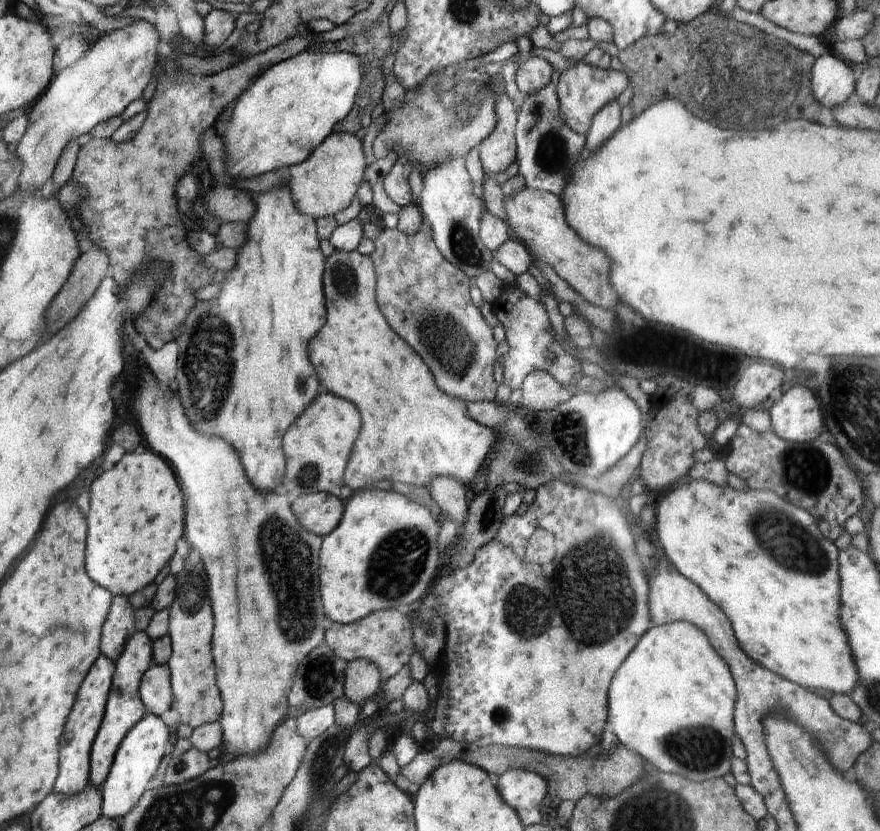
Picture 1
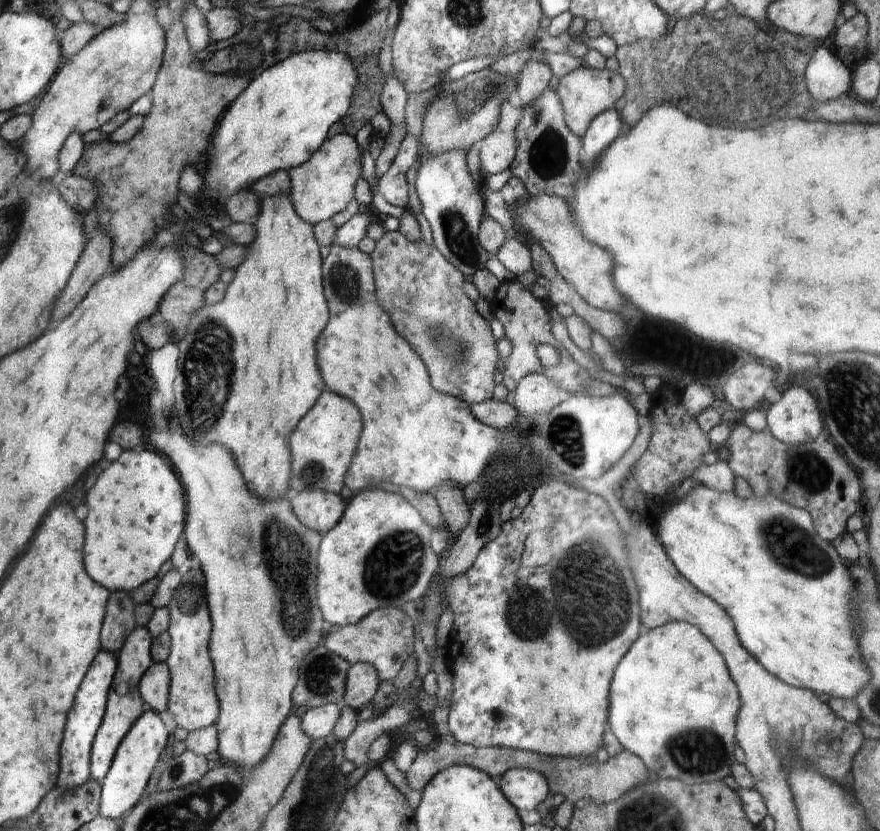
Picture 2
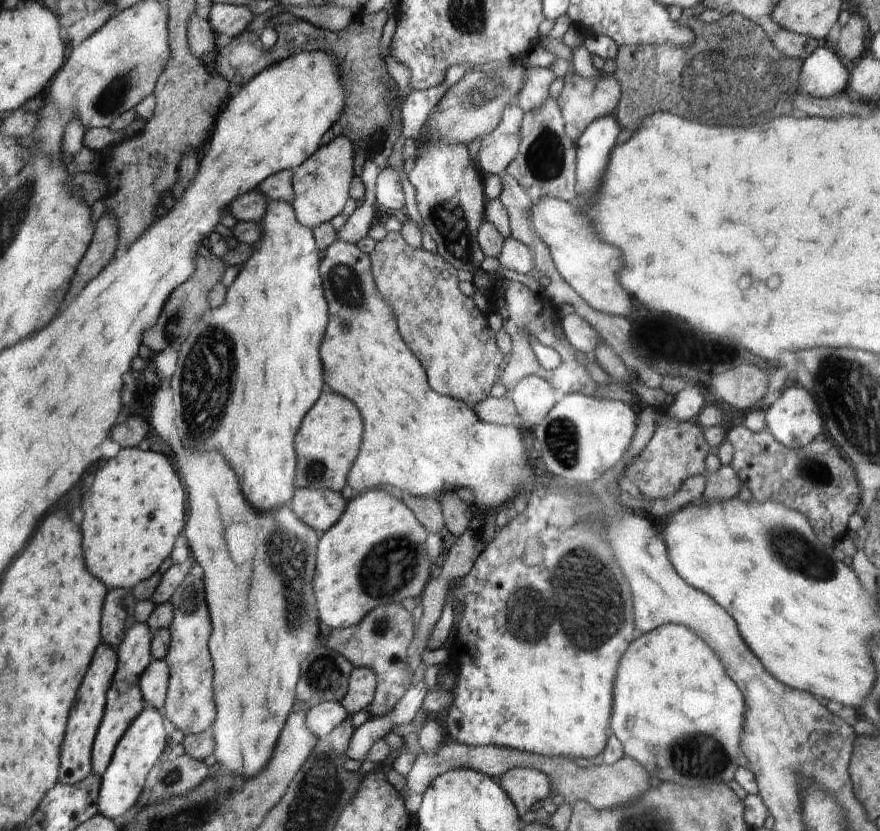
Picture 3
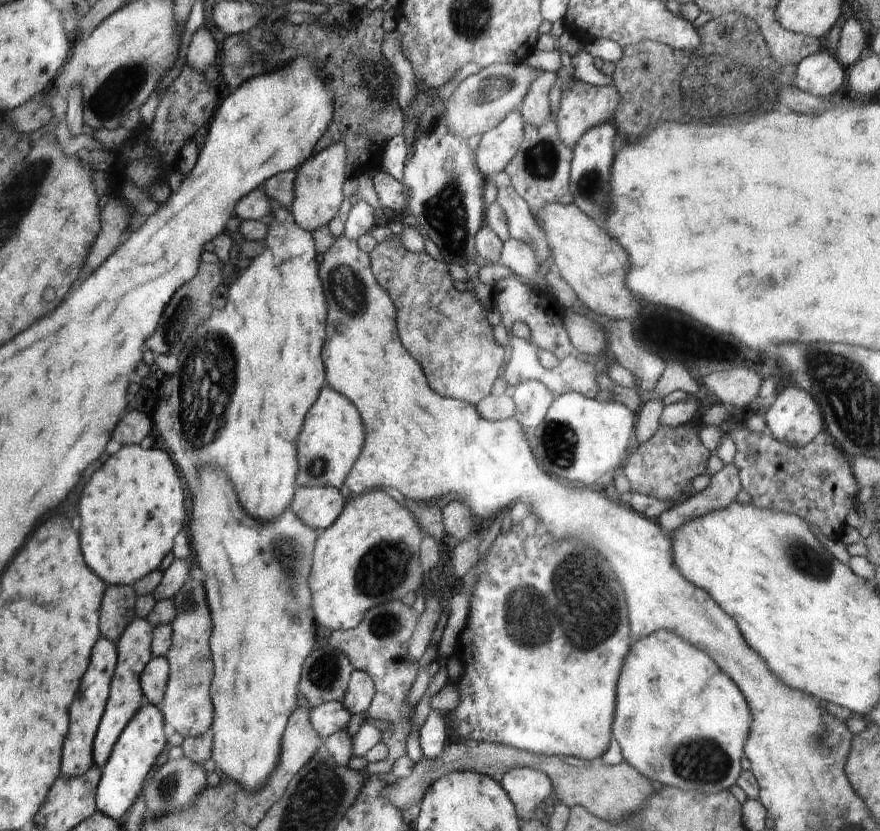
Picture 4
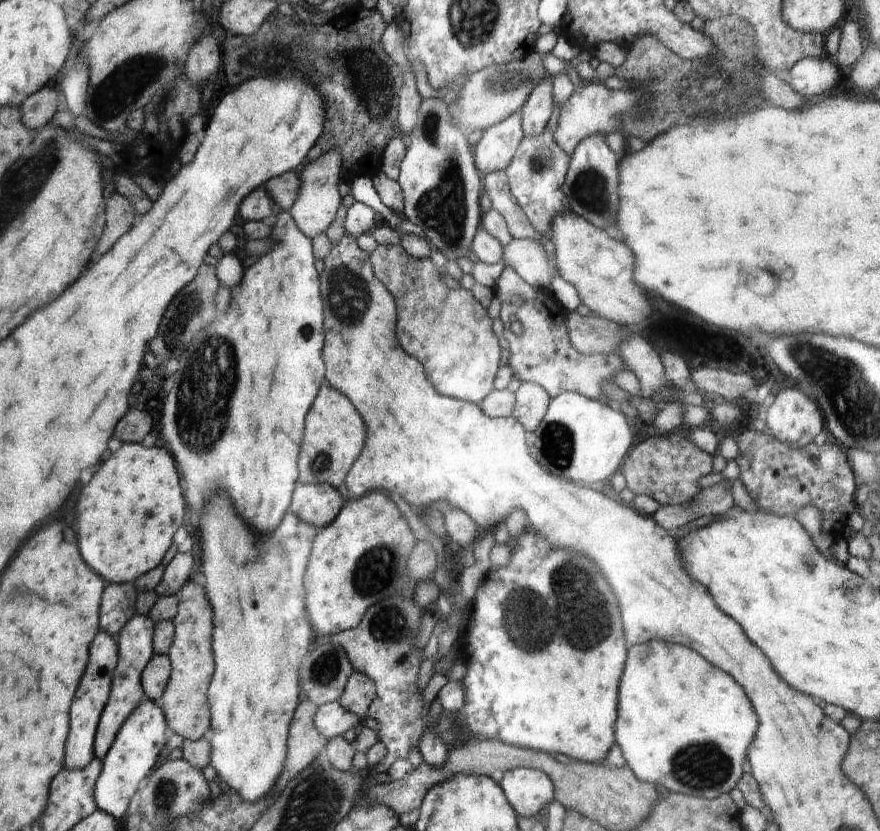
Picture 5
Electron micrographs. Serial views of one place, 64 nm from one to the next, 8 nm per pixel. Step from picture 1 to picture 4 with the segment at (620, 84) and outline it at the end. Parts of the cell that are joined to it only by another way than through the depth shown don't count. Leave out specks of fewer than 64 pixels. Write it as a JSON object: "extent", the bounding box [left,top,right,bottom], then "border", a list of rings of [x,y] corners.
{"extent":[556,77,621,148],"border":[[[574,77],[571,79],[574,81],[572,86],[561,93],[560,109],[556,120],[560,140],[564,145],[573,148],[588,129],[603,122],[612,121],[617,104],[621,99],[621,93],[612,83],[604,86],[592,86],[578,81]]]}

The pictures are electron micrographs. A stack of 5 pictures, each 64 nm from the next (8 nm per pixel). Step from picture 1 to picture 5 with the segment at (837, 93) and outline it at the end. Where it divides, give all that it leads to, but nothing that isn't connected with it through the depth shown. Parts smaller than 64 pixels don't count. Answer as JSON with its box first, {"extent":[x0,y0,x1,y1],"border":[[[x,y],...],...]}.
{"extent":[784,58,841,99],"border":[[[802,58],[784,79],[805,99],[812,99],[823,93],[829,94],[841,80],[840,68],[835,59]]]}

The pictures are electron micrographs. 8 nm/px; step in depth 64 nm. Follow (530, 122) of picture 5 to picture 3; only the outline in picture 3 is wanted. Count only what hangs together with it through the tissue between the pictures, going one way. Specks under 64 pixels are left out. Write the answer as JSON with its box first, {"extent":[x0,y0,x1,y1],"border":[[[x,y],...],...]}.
{"extent":[517,66,556,112],"border":[[[531,66],[526,68],[526,76],[521,91],[517,94],[518,106],[528,112],[542,106],[548,98],[548,88],[556,78],[550,68]]]}

